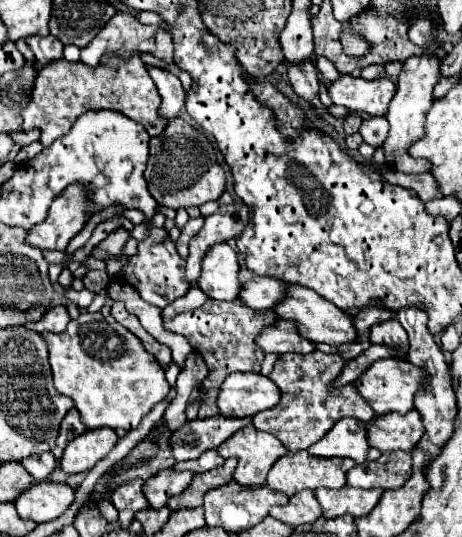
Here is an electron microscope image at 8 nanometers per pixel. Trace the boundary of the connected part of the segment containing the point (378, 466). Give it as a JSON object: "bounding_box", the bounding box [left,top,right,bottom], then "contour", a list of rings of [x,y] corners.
{"bounding_box":[347,451,411,489],"contour":[[[391,451],[377,461],[353,467],[347,473],[347,485],[359,489],[399,489],[411,477],[411,453]]]}

